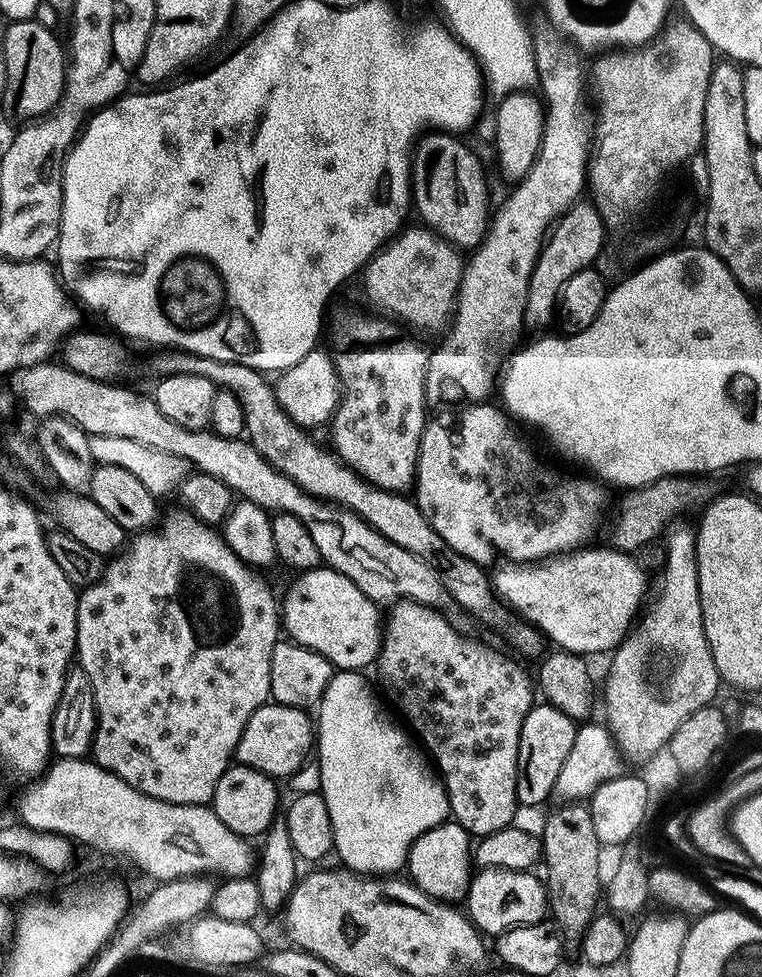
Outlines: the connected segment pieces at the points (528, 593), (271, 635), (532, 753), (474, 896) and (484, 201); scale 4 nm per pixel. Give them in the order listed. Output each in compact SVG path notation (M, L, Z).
M611 546L592 547L531 564L505 563L505 568L491 573L490 581L497 597L503 603L505 600L519 619L539 628L551 643L553 640L557 649L577 654L608 654L637 623L648 580L635 555Z
M187 510L179 511L180 512L170 513L165 520L163 517L155 530L144 530L139 534L133 535L131 539L127 541L123 551L113 555L111 559L103 565L101 576L77 595L76 656L78 657L78 667L84 671L86 678L90 682L90 686L94 690L94 702L96 703L96 738L92 741L91 759L101 764L107 772L118 774L118 778L122 778L130 786L142 790L142 794L150 794L150 798L158 798L162 802L170 802L171 804L211 805L212 799L214 798L214 786L218 786L218 778L222 778L222 774L233 763L236 747L238 746L239 739L242 738L242 732L246 729L247 722L250 721L250 716L254 714L259 707L269 703L272 694L270 690L270 658L274 654L274 646L282 636L282 612L278 607L278 596L275 596L275 594L268 589L267 582L260 577L263 575L257 574L249 565L245 564L243 560L239 560L234 554L234 550L230 550L230 546L224 541L223 535L221 535L215 527L203 524L197 516L193 516L192 513Z
M537 703L526 714L522 722L516 779L516 798L521 805L543 805L543 800L555 793L558 770L562 770L562 762L566 762L570 746L574 746L577 731L577 721L562 714L562 710L558 710L553 704Z
M481 867L468 886L467 904L466 912L472 923L481 933L495 938L511 928L537 924L545 919L550 899L545 881L539 880L532 870Z
M439 130L417 139L410 157L414 212L424 219L423 227L431 228L455 248L475 250L484 240L490 223L488 186L479 158L460 140L463 139L459 135Z

